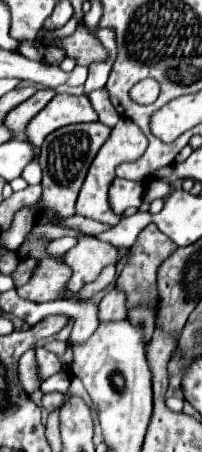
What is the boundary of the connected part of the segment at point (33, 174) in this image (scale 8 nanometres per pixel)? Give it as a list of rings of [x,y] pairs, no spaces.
[[[37,160],[32,161],[23,170],[21,177],[25,179],[28,185],[38,185],[42,181],[42,169]]]

